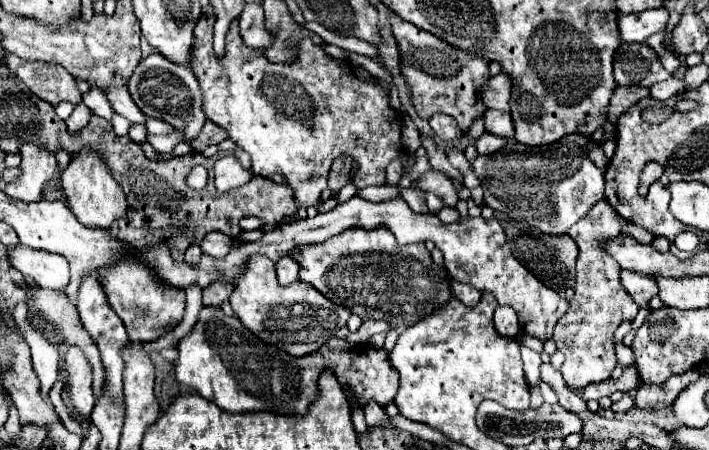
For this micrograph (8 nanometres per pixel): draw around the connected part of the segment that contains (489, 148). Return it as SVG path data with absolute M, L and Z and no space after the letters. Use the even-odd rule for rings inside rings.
M483 134L479 140L477 140L477 144L475 144L475 148L477 148L477 152L479 154L485 154L485 156L489 156L489 154L493 154L493 152L499 152L501 148L505 148L507 146L507 140L505 138L501 138L501 136L493 136L493 134Z

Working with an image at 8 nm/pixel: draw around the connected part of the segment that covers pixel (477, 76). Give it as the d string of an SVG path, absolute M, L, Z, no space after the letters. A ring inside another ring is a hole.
M393 18L393 34L401 50L401 72L413 90L417 114L421 118L431 118L437 112L449 114L457 120L463 134L467 134L471 124L483 118L485 112L483 104L479 104L479 88L489 78L489 62L469 52L461 52L401 18Z

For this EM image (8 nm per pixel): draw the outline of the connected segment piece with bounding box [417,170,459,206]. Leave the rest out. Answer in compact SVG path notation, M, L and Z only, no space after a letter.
M431 170L427 174L423 174L419 180L417 180L417 186L423 190L423 192L435 192L445 206L457 206L459 198L457 198L457 190L453 186L453 182L437 172L437 170Z

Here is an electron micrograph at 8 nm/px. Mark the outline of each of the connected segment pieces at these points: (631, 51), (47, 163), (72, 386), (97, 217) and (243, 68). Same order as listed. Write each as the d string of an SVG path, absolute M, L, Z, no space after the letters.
M621 44L615 54L615 80L619 86L647 86L651 88L657 82L667 80L671 74L663 68L657 52L647 44Z
M23 146L19 170L21 176L5 186L5 194L23 202L39 202L45 196L45 186L61 168L55 154L39 152L35 146Z
M69 348L65 354L63 368L67 372L69 400L81 418L91 418L95 398L91 392L91 366L79 348Z
M91 150L75 154L61 176L67 206L87 228L111 228L115 220L127 220L127 202L121 186L111 178L105 162Z
M201 16L197 22L195 56L191 60L191 70L195 72L203 90L203 106L207 118L225 128L229 138L239 148L249 152L255 174L295 188L301 182L311 182L315 178L327 180L333 160L341 154L349 154L359 164L355 182L357 188L385 184L385 168L389 166L389 162L403 158L401 114L389 106L389 94L385 88L357 78L345 60L329 56L311 38L305 38L299 44L299 56L295 64L271 64L265 60L263 50L247 48L239 40L237 20L231 24L231 30L227 34L227 52L219 60L213 52L213 22L215 16Z

